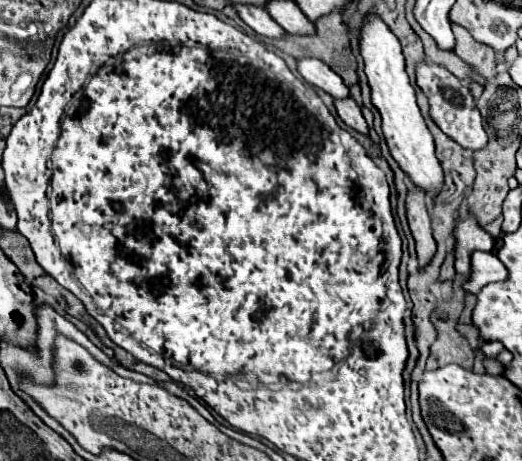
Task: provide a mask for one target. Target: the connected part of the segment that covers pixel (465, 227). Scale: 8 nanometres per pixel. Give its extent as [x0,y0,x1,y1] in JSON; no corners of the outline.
[454,216,494,276]

